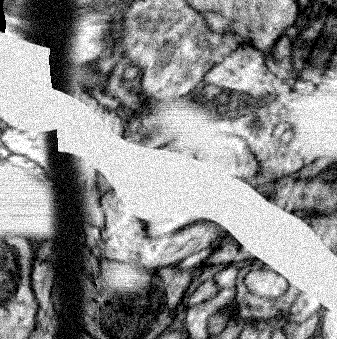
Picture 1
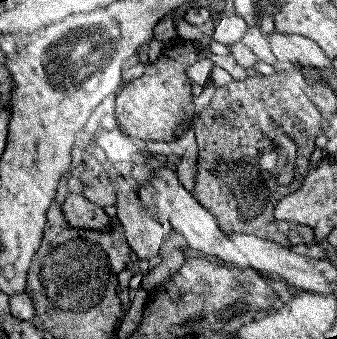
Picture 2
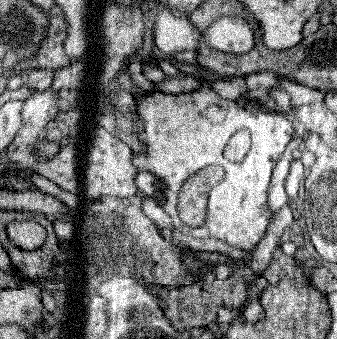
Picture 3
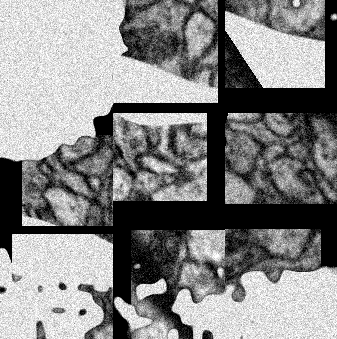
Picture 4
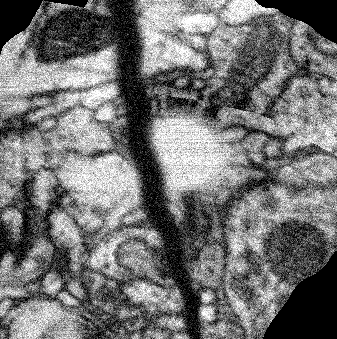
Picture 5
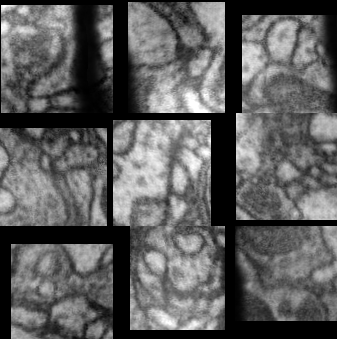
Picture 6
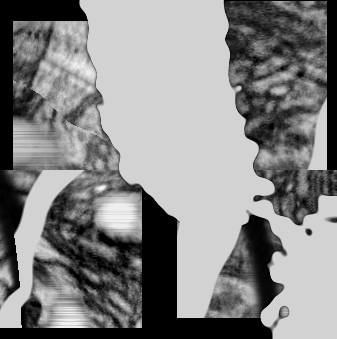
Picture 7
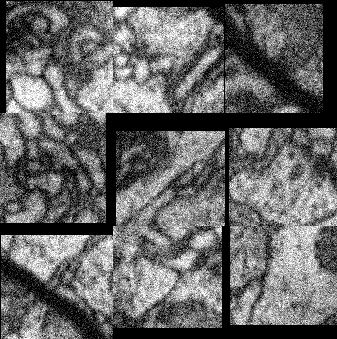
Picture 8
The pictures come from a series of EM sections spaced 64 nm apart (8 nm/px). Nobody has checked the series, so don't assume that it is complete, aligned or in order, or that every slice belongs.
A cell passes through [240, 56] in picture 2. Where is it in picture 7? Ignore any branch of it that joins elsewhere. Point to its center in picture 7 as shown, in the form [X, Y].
[68, 283]

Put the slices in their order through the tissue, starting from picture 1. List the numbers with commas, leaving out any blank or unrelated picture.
1, 3, 6, 4, 5, 7, 8, 2

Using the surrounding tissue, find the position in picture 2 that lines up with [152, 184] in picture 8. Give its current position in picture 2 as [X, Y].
[108, 73]

